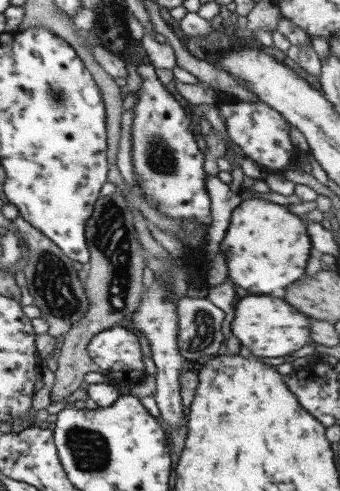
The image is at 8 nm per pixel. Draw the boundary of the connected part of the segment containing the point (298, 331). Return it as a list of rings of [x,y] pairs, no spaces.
[[[249,295],[239,299],[231,331],[255,357],[284,357],[301,349],[311,339],[311,318],[295,311],[289,303],[269,295]]]

